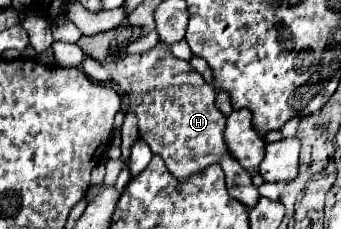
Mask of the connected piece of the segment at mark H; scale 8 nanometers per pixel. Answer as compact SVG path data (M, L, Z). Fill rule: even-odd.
M160 42L146 52L122 58L112 74L112 82L116 82L120 92L128 94L128 110L138 116L140 138L144 138L154 154L162 156L178 180L188 180L206 166L220 164L226 174L228 192L246 206L256 204L260 194L252 184L252 176L224 146L226 116L214 106L214 90L186 60L176 58L168 44Z

